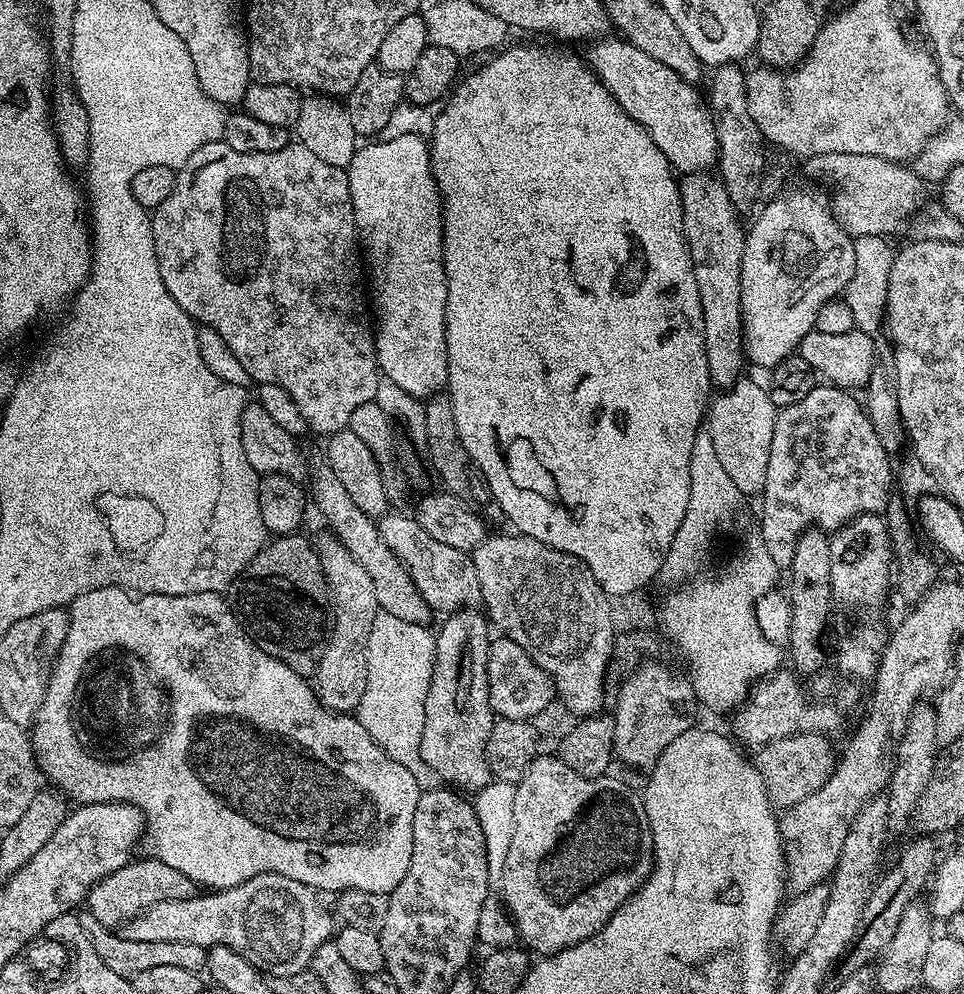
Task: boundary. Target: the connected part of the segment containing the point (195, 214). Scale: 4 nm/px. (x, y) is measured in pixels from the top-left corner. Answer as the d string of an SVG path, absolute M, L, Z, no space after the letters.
M215 140L202 146L202 150L194 150L194 154L190 154L190 158L176 173L170 198L155 208L151 218L158 270L162 274L162 282L166 282L166 290L170 290L170 298L174 298L174 302L178 302L178 306L182 306L182 310L186 310L186 314L197 325L212 328L222 336L230 353L238 358L252 382L281 388L292 399L301 418L314 431L323 434L347 429L354 410L362 403L375 401L382 373L376 361L376 342L370 312L366 307L366 288L360 285L362 248L358 243L354 206L345 169L322 162L318 154L306 150L306 146L299 142L290 142L282 150L274 150L274 154L241 154L238 150L230 150L223 140Z

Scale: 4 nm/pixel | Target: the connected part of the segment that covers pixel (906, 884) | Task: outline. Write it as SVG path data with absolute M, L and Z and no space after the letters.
M920 834L915 837L900 852L896 865L888 873L881 875L872 885L872 893L862 910L862 918L858 918L856 927L856 939L852 941L852 947L844 953L838 972L841 977L854 974L858 970L869 967L873 962L879 961L884 955L886 946L894 938L898 930L898 922L902 922L902 910L912 904L922 888L927 889L932 879L932 873L936 871L938 855L936 856L936 844L931 835Z

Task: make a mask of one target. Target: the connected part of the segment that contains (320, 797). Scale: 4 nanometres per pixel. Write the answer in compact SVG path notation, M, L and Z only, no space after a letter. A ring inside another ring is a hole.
M99 588L90 590L73 600L68 613L68 648L62 649L60 664L55 666L52 688L46 688L42 698L42 706L38 710L38 727L36 728L36 749L39 760L44 760L46 775L52 776L55 784L62 785L62 793L69 801L82 804L129 804L144 816L145 833L142 837L142 848L149 857L166 862L173 870L178 870L190 878L193 883L204 890L233 888L263 872L282 874L286 878L294 878L294 882L302 882L310 889L321 893L339 894L347 888L358 890L374 890L375 892L393 892L406 875L410 867L410 854L414 850L414 809L418 807L418 798L422 789L414 782L414 774L406 770L406 766L394 762L370 734L366 734L366 726L356 719L355 715L332 712L317 698L313 685L303 676L299 676L286 662L278 662L266 650L262 650L248 636L248 632L234 618L227 599L214 592L198 594L139 594L126 588ZM107 644L125 644L127 648L136 648L168 684L172 684L172 728L166 730L164 740L152 748L152 752L144 752L144 756L136 756L132 764L96 764L96 760L88 760L80 748L75 748L72 728L68 728L68 700L72 700L72 688L76 684L76 672L82 671L84 660L96 652L96 648L105 648Z

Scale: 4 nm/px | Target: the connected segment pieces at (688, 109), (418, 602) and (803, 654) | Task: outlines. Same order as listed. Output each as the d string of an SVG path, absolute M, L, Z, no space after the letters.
M601 38L591 45L592 48L586 55L586 63L589 68L595 72L596 77L614 94L618 106L626 110L634 122L638 122L650 134L654 146L666 154L666 158L672 163L673 169L677 173L687 174L689 172L706 172L717 163L719 154L719 142L716 137L716 118L709 107L709 101L702 95L700 97L700 88L695 84L686 82L670 70L670 66L662 66L655 58L650 58L650 54L645 54L643 50L638 50L626 39Z
M325 462L313 463L310 468L310 481L312 480L312 492L310 488L310 500L316 503L318 511L324 515L324 520L329 524L331 531L342 546L358 562L366 574L370 574L370 582L374 582L374 598L377 605L383 611L394 614L394 618L402 618L406 622L414 622L425 626L431 625L434 619L432 607L424 601L422 594L414 586L410 574L402 566L402 562L390 550L380 533L379 523L373 517L367 516L354 504L349 491L342 486L337 475Z
M806 528L794 546L794 558L786 569L786 595L792 610L786 647L792 655L791 667L800 674L819 673L816 671L824 664L824 631L828 628L828 610L834 606L830 582L829 539L829 533L825 529Z

